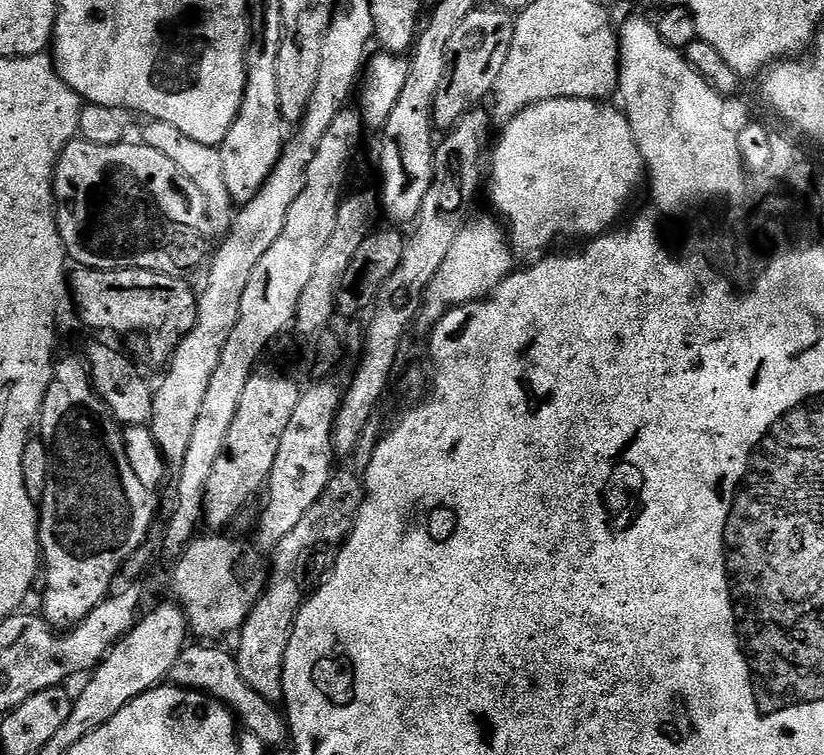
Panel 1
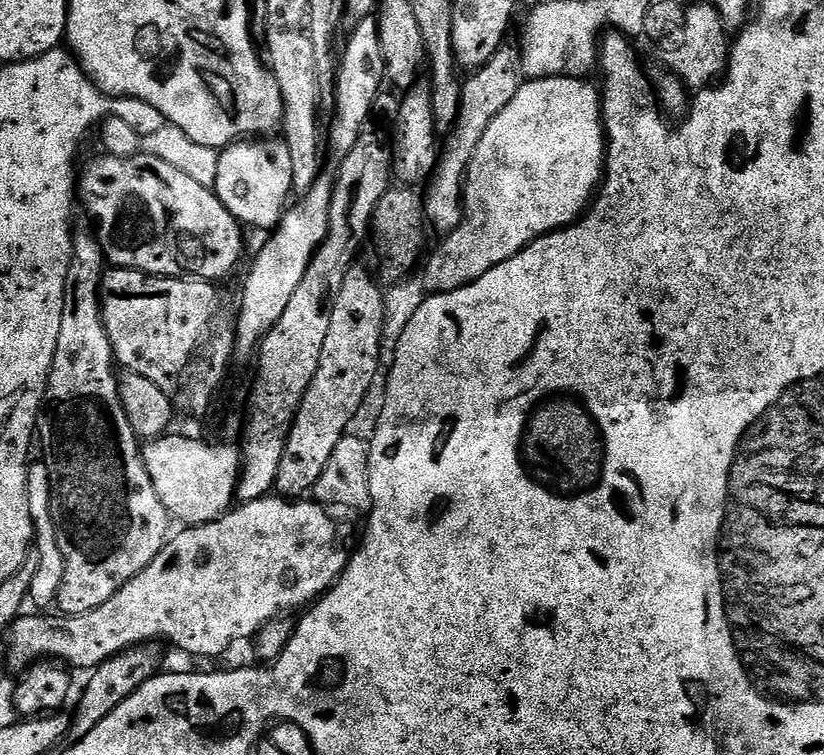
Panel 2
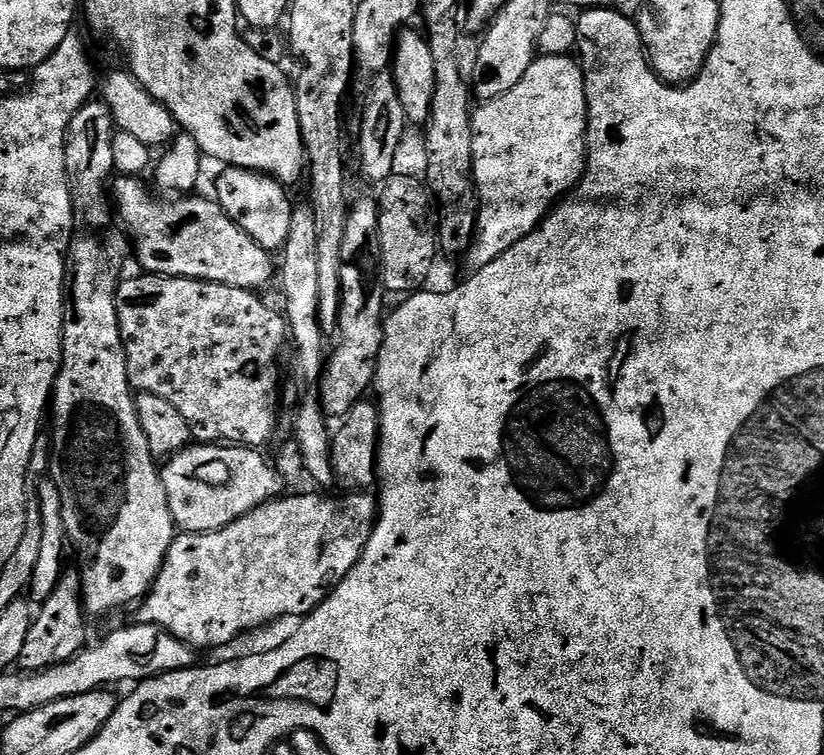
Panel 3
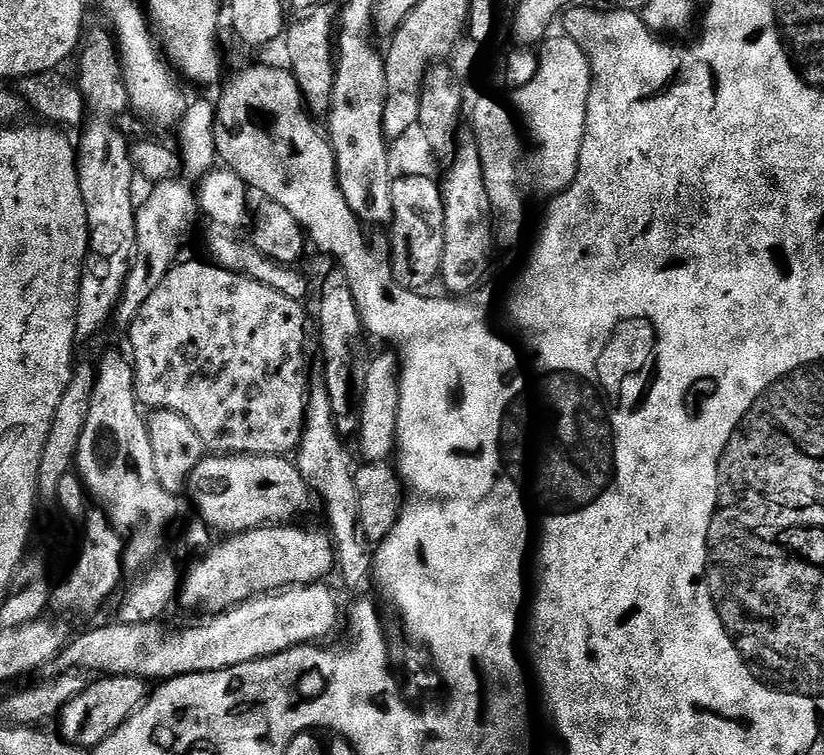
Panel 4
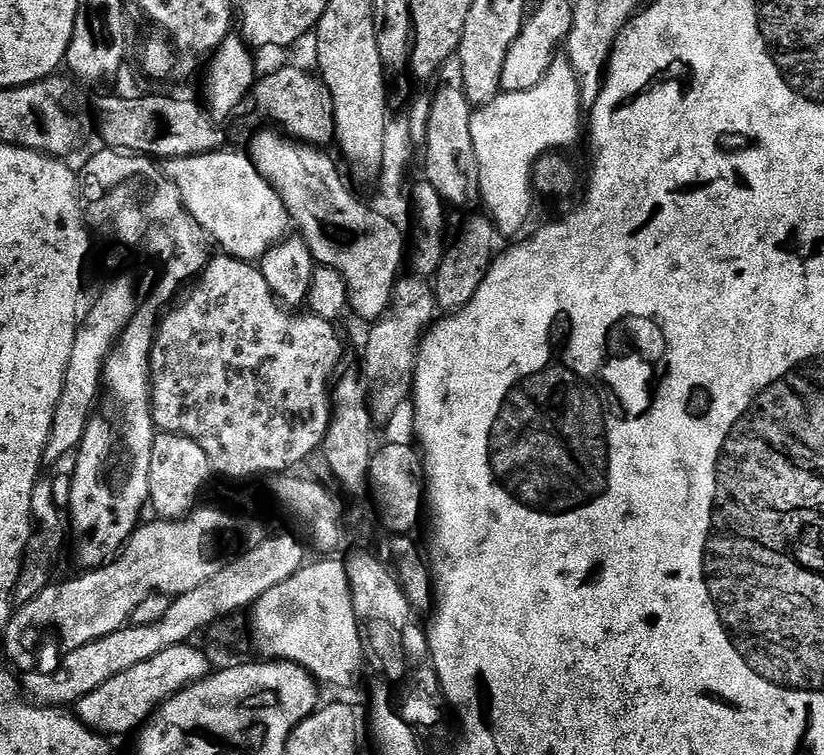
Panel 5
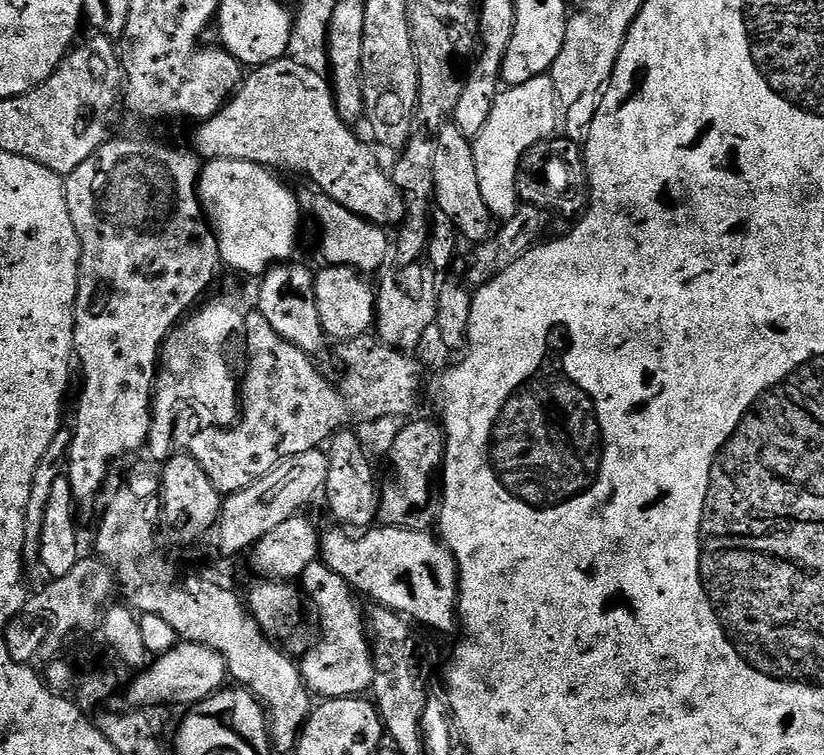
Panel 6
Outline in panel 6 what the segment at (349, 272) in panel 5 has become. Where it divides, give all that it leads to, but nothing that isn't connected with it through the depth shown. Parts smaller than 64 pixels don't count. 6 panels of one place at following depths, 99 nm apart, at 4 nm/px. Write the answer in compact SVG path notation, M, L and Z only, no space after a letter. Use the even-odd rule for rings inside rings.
M319 190L300 192L298 199L303 211L314 219L320 220L320 248L329 265L355 268L361 274L379 273L385 267L390 256L390 236L385 229L373 224L366 217L352 213L346 206L330 199Z

